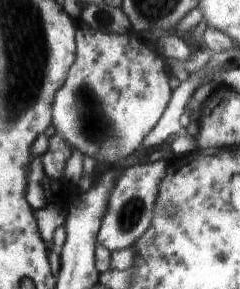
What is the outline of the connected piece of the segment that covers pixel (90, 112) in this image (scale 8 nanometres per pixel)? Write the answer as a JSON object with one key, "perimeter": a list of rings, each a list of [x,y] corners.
{"perimeter":[[[82,17],[78,18],[76,24],[77,28],[77,58],[76,62],[73,63],[69,76],[62,84],[62,88],[57,92],[55,99],[53,100],[53,116],[54,116],[54,128],[53,133],[66,136],[66,142],[72,148],[80,150],[84,156],[90,156],[94,158],[96,162],[106,162],[106,164],[116,164],[122,158],[128,158],[128,156],[134,154],[138,147],[144,143],[144,139],[150,134],[150,131],[164,118],[165,111],[168,110],[170,102],[170,86],[168,86],[168,72],[164,72],[166,68],[160,66],[164,64],[164,55],[160,56],[158,50],[150,50],[146,46],[146,42],[142,42],[142,38],[138,38],[136,34],[114,34],[98,31],[87,25],[83,21]]]}

